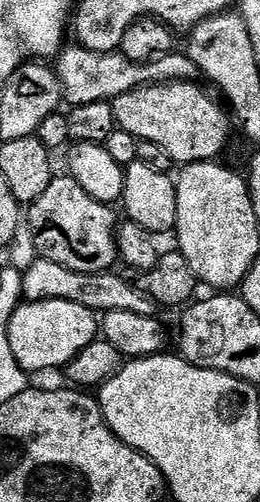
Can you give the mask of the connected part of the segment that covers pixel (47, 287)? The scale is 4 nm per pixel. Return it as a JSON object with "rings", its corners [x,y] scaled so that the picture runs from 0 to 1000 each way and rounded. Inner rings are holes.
{"rings":[[[150,512],[108,536],[85,538],[88,590],[112,600],[185,600],[188,596],[250,596],[281,604],[312,604],[312,612],[342,612],[365,625],[392,627],[419,620],[512,620],[512,627],[600,629],[604,610],[488,554],[454,552],[454,542],[315,544],[265,532],[235,532],[235,524],[204,524],[188,516]]]}

